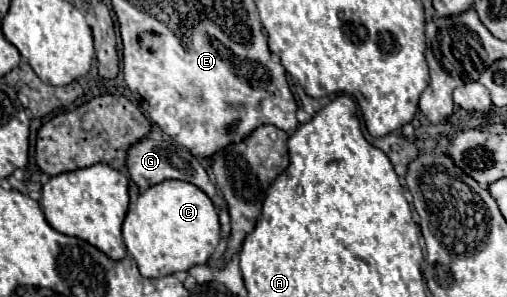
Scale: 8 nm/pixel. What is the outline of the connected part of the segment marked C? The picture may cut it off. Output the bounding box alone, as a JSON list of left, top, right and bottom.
[123,180,219,278]

